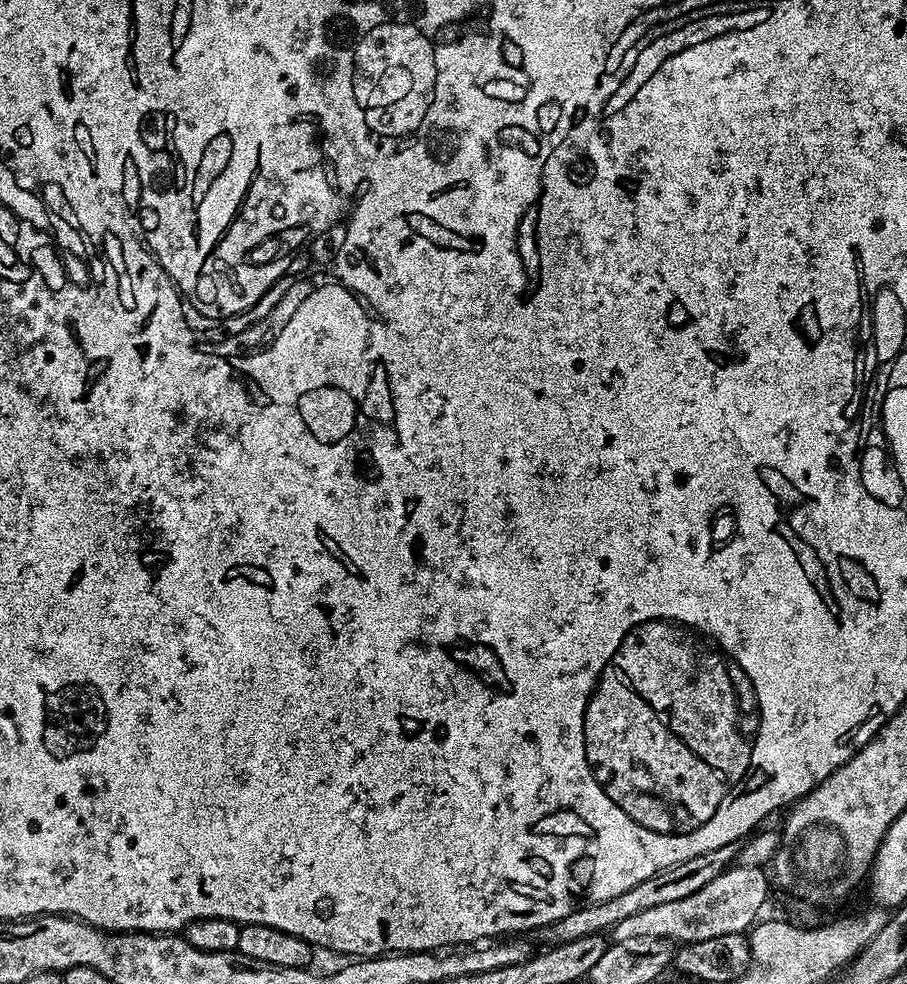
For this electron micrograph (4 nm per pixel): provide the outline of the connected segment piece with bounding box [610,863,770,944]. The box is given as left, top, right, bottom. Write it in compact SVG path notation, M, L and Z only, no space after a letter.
M737 863L718 874L714 882L702 886L702 890L678 902L665 902L663 906L641 910L639 914L618 922L610 930L611 943L653 936L680 944L693 944L706 942L706 938L718 938L722 934L747 933L761 919L760 911L768 900L768 880L770 884L769 873L764 868L751 868Z

